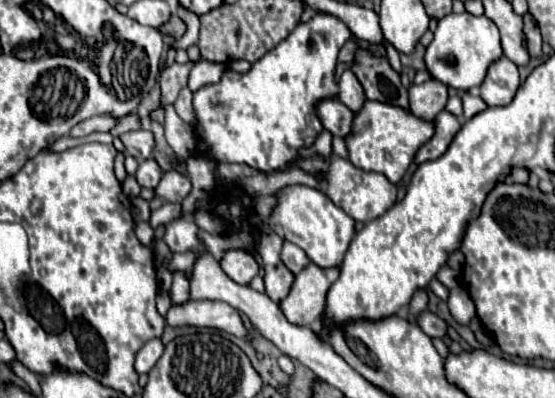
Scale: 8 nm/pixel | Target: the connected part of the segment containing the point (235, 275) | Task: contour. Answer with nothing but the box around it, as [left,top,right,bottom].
[222,251,258,285]

